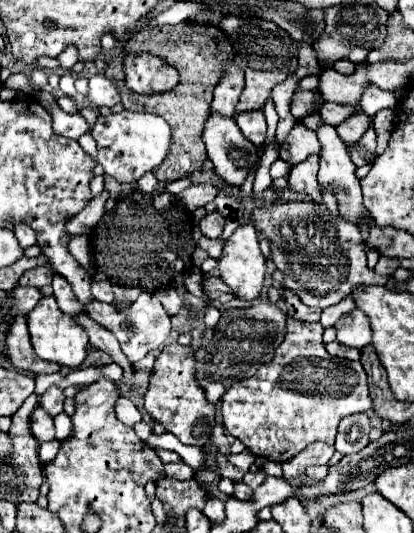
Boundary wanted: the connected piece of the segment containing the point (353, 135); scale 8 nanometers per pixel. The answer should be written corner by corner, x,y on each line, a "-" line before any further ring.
356,112
350,120
344,120
344,122
338,126
338,134
342,136
342,142
346,142
346,144
356,144
356,142
362,138
362,134
366,132
368,124
370,124
368,116
366,116
364,112

